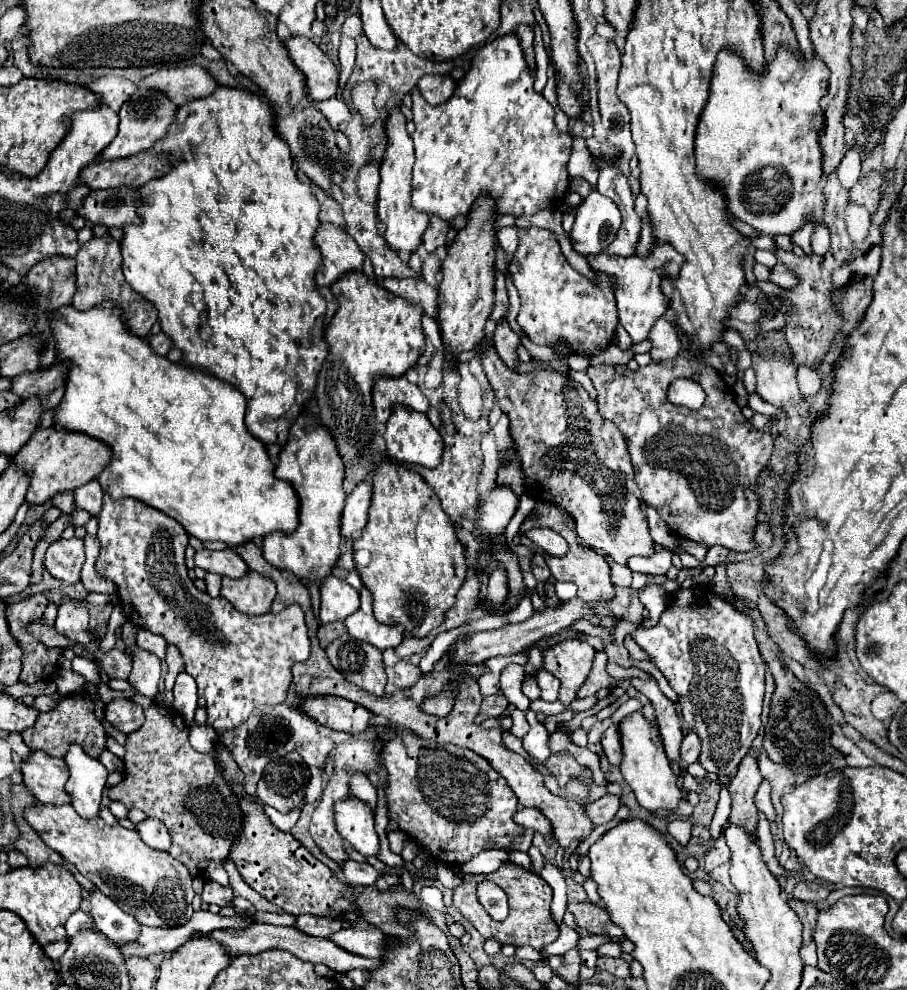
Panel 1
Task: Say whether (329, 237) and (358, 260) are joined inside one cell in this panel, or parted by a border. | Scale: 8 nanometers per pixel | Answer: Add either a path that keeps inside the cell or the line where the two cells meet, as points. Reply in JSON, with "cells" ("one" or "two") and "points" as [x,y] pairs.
{"cells":"one","points":[[337,254]]}

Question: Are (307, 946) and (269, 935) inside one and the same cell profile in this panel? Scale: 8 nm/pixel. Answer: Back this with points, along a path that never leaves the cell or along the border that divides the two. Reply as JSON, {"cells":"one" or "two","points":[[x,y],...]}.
{"cells":"one","points":[[290,935]]}

